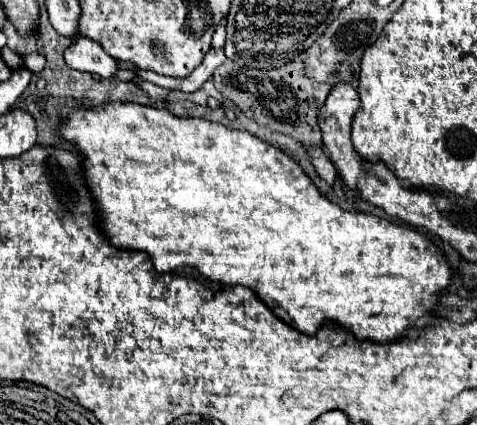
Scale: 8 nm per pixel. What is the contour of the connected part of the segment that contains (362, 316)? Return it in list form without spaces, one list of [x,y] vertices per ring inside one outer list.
[[[109,103],[97,109],[75,111],[71,119],[63,123],[63,137],[75,143],[75,147],[85,155],[85,163],[83,163],[85,177],[97,199],[97,207],[99,207],[101,223],[103,223],[101,227],[103,227],[103,233],[107,233],[107,237],[111,239],[111,245],[117,245],[121,249],[145,251],[151,257],[159,273],[169,273],[169,271],[175,271],[177,267],[193,265],[201,275],[209,277],[211,281],[219,281],[223,285],[249,287],[279,319],[283,319],[287,325],[291,325],[293,329],[305,335],[315,335],[319,325],[325,319],[333,319],[333,321],[339,321],[339,325],[353,329],[357,339],[371,339],[375,343],[397,341],[407,335],[407,329],[415,327],[417,319],[437,309],[439,295],[451,281],[451,265],[445,253],[439,247],[435,247],[425,235],[403,225],[399,227],[371,213],[343,211],[339,205],[331,203],[317,189],[317,185],[305,175],[305,171],[289,155],[261,141],[249,131],[227,129],[221,123],[209,123],[205,119],[183,119],[183,117],[171,115],[165,109],[143,107],[137,103]]]

